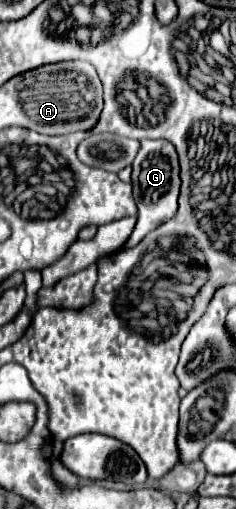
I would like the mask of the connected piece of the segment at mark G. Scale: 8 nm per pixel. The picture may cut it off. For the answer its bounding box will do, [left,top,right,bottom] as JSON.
[124,140,180,248]

